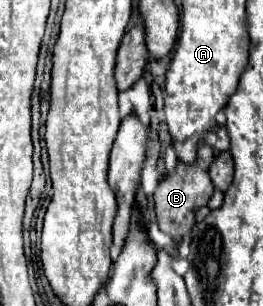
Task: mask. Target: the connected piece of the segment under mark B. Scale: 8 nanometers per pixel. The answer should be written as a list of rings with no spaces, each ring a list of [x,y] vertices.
[[[200,141],[198,143],[198,155],[196,155],[194,163],[186,165],[186,163],[178,161],[174,173],[160,179],[160,183],[156,187],[156,193],[154,193],[156,219],[158,219],[160,231],[168,233],[174,239],[182,239],[184,235],[188,235],[192,231],[192,227],[196,223],[194,221],[194,211],[198,207],[204,207],[208,203],[208,199],[212,197],[212,191],[214,191],[214,185],[208,177],[208,167],[212,165],[212,159],[214,159],[212,145],[208,145],[206,141]]]

